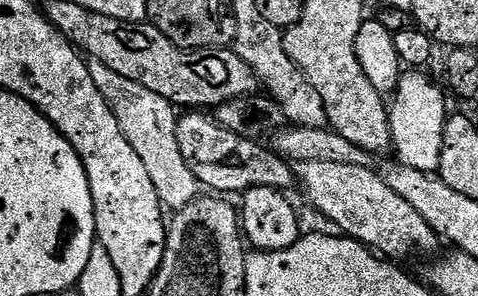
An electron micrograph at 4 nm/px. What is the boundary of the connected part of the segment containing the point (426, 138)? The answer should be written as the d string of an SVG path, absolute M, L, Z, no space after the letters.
M408 70L400 77L400 87L394 93L396 101L390 104L392 142L399 163L414 166L414 170L435 173L440 166L444 121L448 119L450 109L444 105L439 86L424 75L428 74L420 70Z

